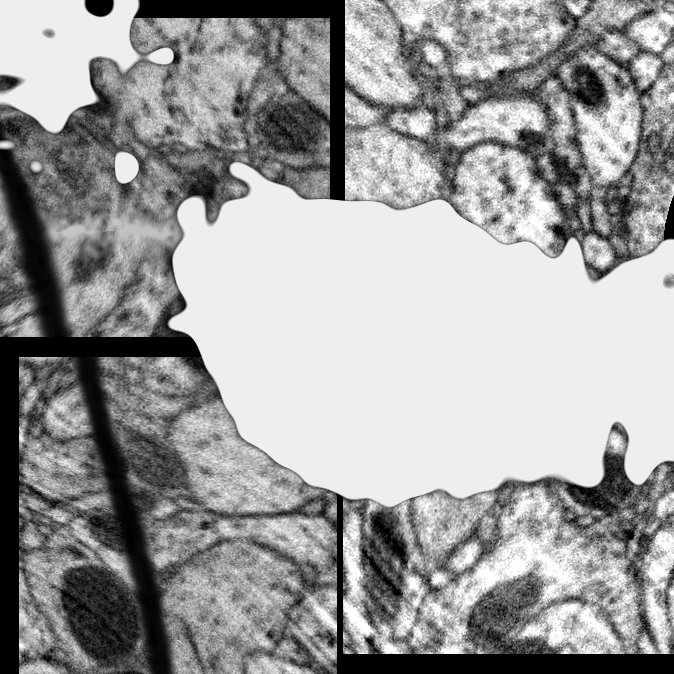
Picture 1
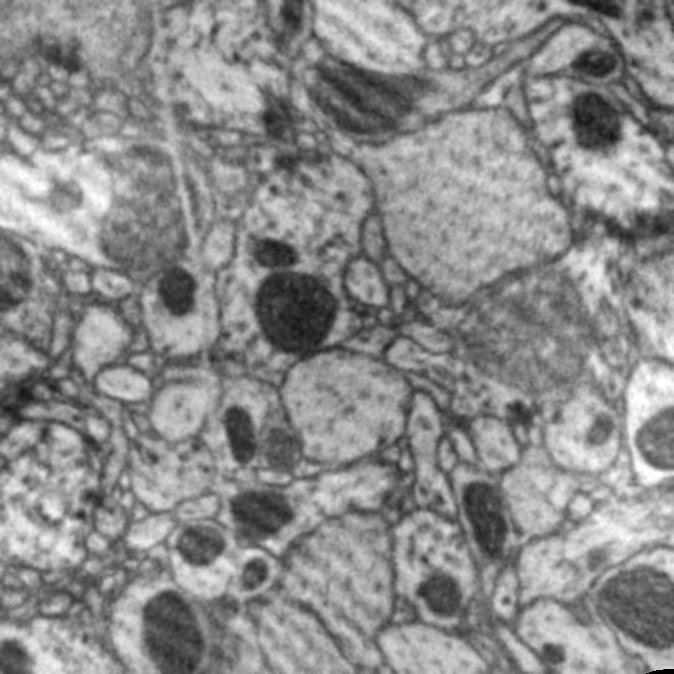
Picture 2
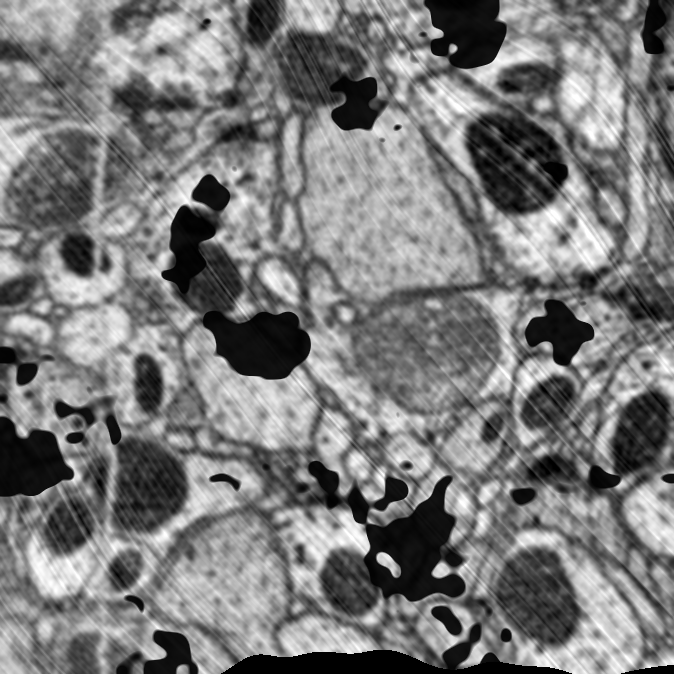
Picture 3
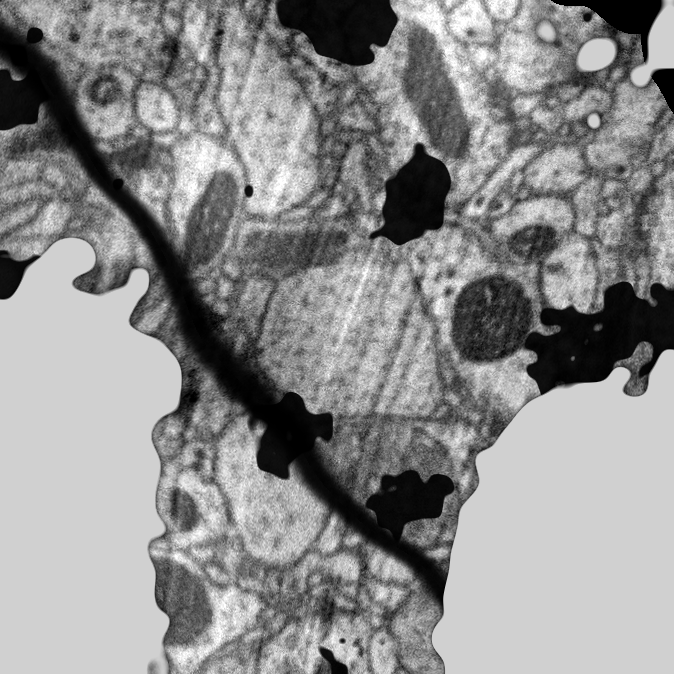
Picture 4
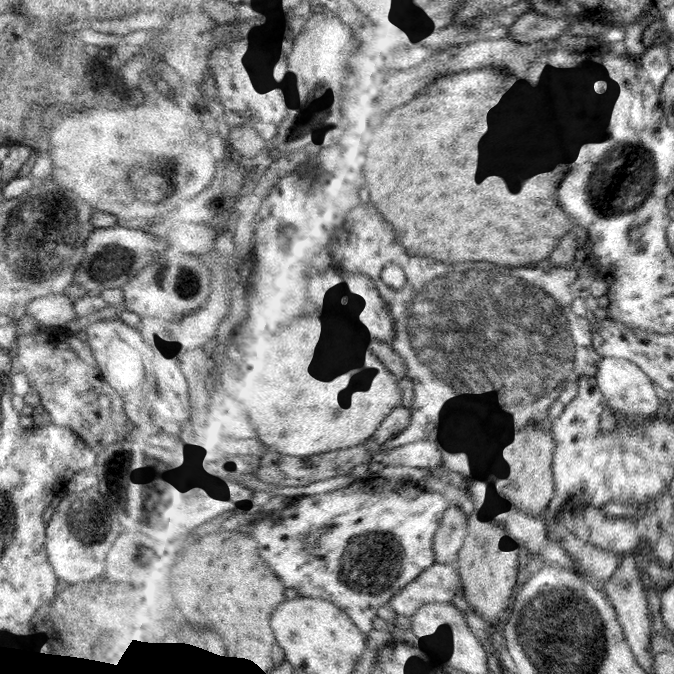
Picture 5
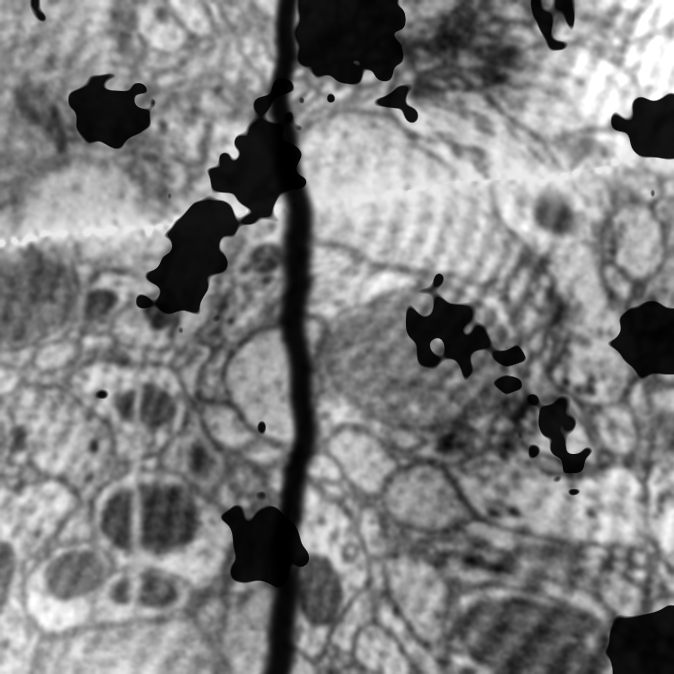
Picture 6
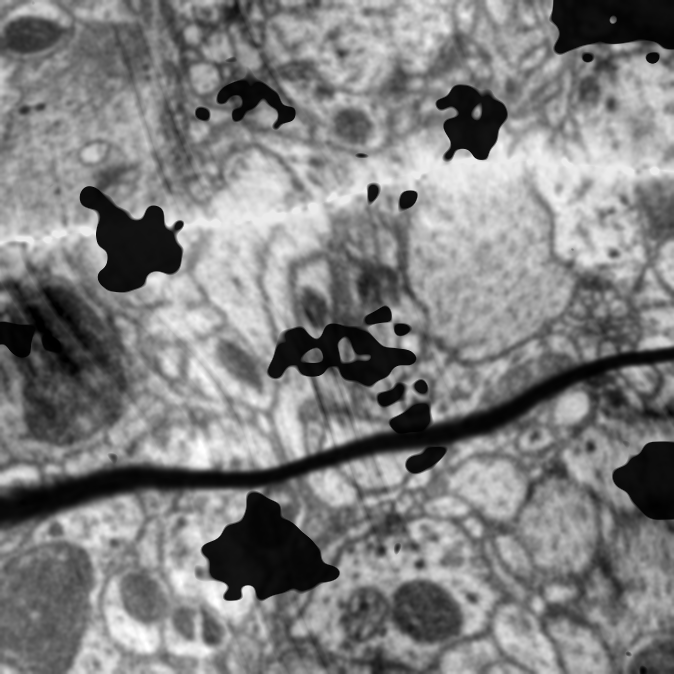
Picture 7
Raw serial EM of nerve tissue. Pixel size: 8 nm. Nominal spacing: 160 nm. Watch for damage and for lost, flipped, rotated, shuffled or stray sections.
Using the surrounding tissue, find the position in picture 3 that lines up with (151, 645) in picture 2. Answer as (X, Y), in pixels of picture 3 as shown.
(0, 633)

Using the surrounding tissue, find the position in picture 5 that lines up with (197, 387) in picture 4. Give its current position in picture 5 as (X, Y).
(246, 307)

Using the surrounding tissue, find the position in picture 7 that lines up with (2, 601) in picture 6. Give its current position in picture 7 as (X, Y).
(87, 608)

